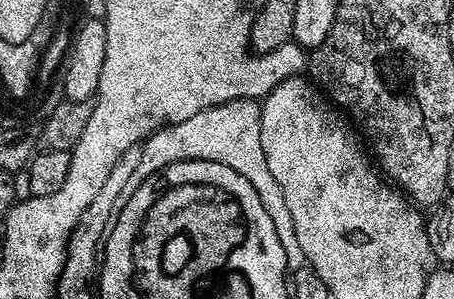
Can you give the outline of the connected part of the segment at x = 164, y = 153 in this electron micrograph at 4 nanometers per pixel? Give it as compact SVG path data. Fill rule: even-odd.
M235 99L222 105L214 105L210 109L202 109L202 113L194 113L194 117L186 117L186 121L169 123L152 132L139 146L142 158L135 172L127 179L122 193L116 202L117 208L124 207L126 201L146 181L146 177L154 177L162 169L182 161L214 161L234 169L234 173L242 173L250 185L254 185L254 193L258 193L258 201L270 213L270 221L274 221L274 229L278 232L278 241L282 241L282 250L286 252L289 272L295 273L299 267L305 266L302 245L298 245L298 233L294 233L294 217L290 217L290 209L286 205L286 197L282 197L282 185L274 181L274 173L270 173L270 165L266 165L266 153L262 153L262 129L260 128L260 103L254 99Z

